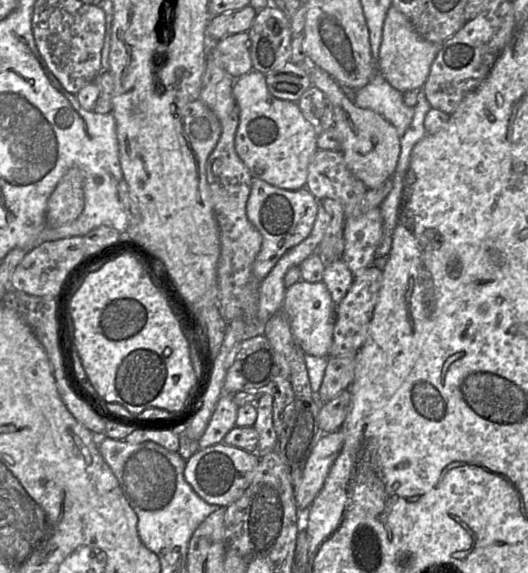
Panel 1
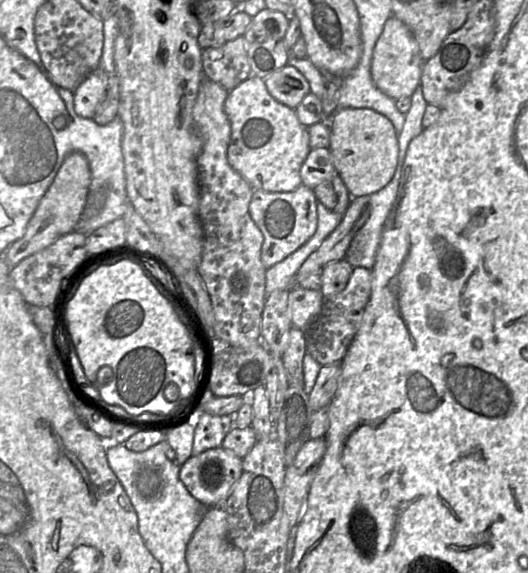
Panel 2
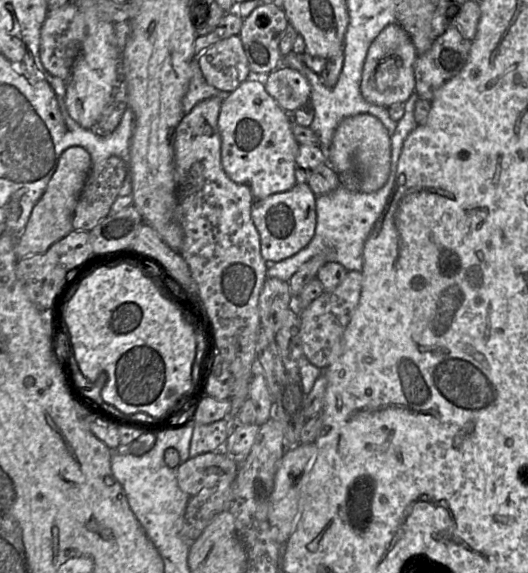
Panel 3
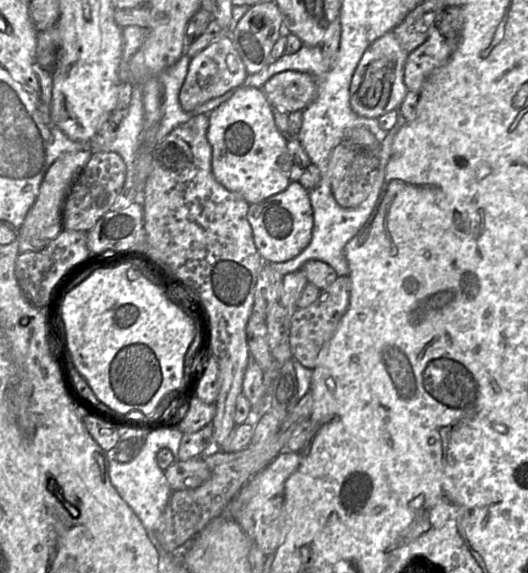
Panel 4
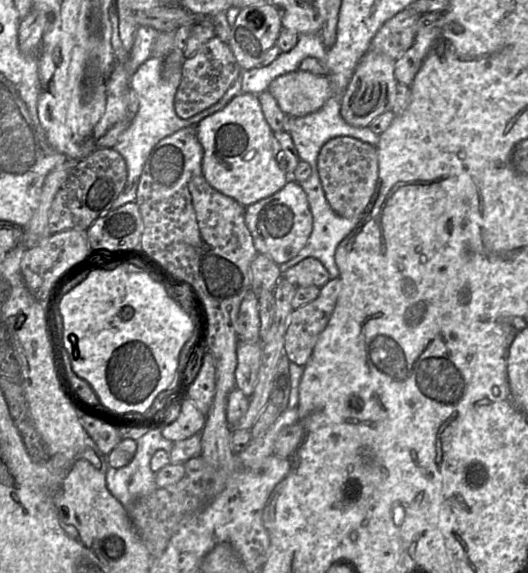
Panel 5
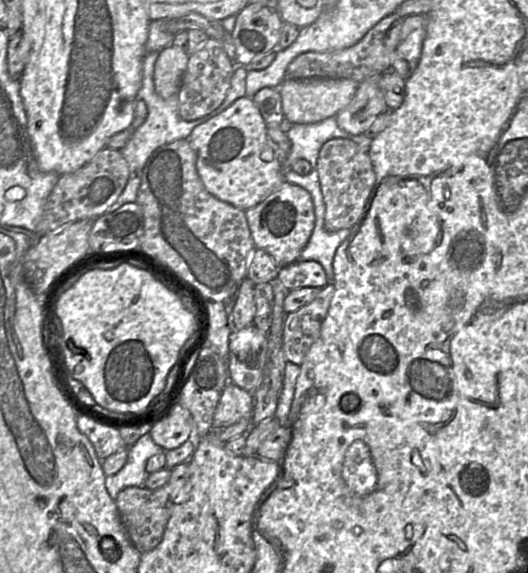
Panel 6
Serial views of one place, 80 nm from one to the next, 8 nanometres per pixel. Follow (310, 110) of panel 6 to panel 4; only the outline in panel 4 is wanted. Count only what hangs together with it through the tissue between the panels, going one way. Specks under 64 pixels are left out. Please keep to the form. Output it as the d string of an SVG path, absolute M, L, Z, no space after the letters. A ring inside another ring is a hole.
M295 70L273 75L262 89L273 107L287 113L307 108L316 99L318 90L313 75Z

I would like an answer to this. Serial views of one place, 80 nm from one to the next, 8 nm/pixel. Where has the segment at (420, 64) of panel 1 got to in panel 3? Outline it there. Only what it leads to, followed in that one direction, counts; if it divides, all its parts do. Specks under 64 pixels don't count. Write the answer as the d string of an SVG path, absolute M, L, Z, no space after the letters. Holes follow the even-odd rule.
M397 22L386 26L370 45L365 58L360 84L363 98L386 108L394 103L405 103L415 92L414 64L417 57L408 33Z

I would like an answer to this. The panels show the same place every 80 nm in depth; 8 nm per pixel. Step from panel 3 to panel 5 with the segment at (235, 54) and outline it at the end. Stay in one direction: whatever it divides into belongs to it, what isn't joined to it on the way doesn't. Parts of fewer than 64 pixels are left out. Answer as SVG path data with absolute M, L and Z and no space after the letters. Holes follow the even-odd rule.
M217 35L203 44L183 65L182 79L174 99L177 115L188 119L216 104L243 70L228 43Z

